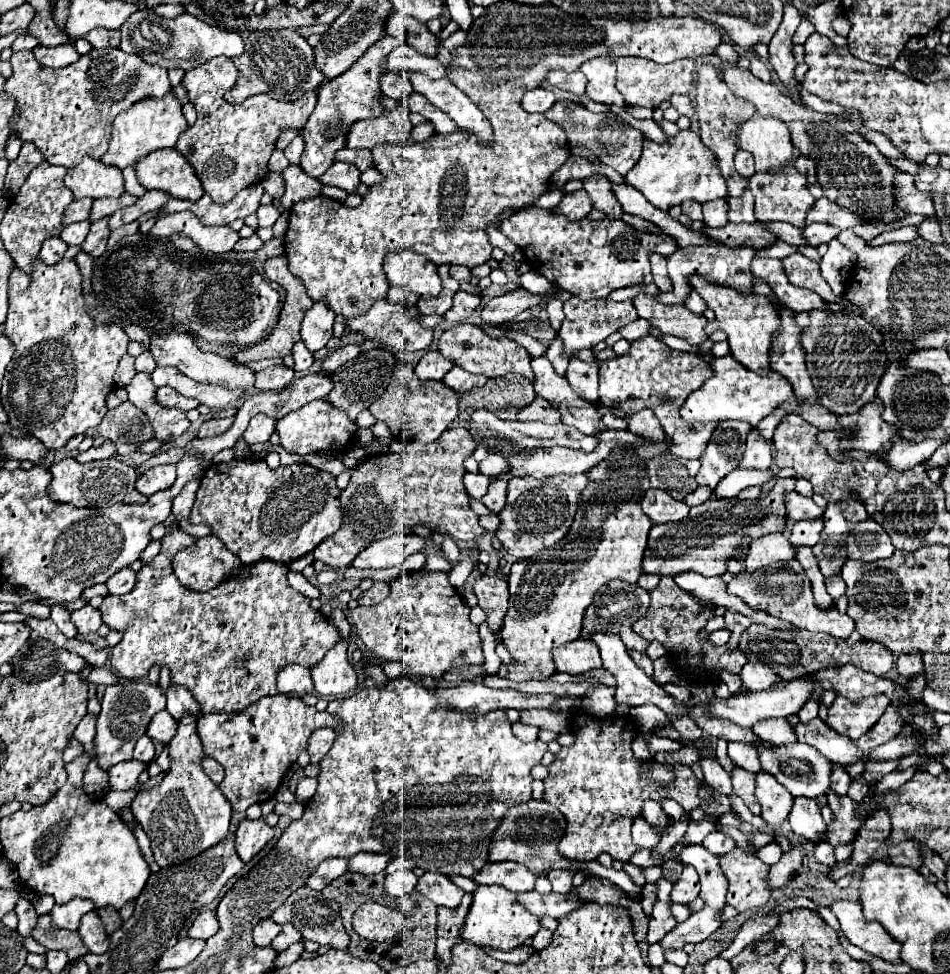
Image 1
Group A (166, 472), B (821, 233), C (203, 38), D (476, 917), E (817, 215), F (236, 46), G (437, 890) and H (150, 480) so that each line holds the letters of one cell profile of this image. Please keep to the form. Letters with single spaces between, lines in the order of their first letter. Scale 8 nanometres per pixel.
A H
B
C F
D
E
G

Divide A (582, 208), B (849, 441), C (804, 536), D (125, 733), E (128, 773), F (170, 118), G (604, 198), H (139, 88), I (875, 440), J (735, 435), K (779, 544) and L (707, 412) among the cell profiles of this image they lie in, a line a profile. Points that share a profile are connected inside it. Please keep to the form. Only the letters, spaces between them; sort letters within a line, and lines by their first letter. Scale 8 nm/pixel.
A
B I
C
D
E
F
G
H
J
K
L

